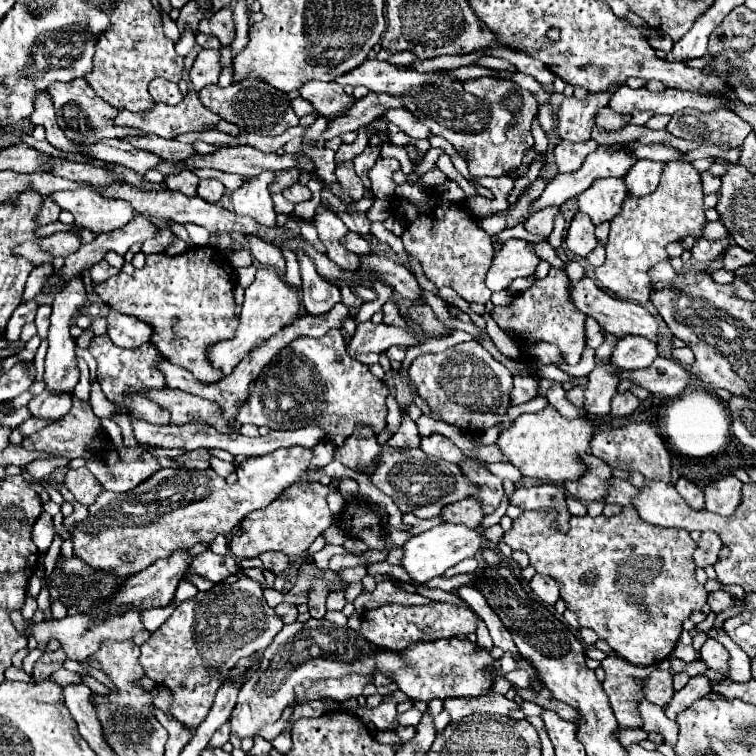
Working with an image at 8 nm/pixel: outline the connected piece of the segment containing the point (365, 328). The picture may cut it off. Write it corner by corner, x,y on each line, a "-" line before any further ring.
371,320
367,322
357,322
357,332
351,338
349,344
349,354
363,354
363,352
377,352
381,354
383,350
391,346
417,346
421,344
415,336
413,328
393,328
387,324
373,324

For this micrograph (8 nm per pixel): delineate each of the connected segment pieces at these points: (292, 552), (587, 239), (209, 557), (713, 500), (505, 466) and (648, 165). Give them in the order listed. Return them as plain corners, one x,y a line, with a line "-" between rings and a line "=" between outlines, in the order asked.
309,472
301,474
301,484
293,484
289,486
279,500
271,502
271,506
263,508
263,510
255,510
251,514
247,514
247,518
243,518
243,522
239,524
239,532
235,532
235,536
231,538
231,552
237,558
255,558
261,552
283,552
287,556
303,556
303,552
307,552
307,548
315,542
315,538
331,526
331,512
327,506
327,494
335,492
337,488
333,484
323,486
317,480
309,478
=
579,212
575,214
575,218
567,230
567,236
565,236
565,244
573,254
577,254
581,258
585,258
597,246
595,226
585,214
579,214
=
205,550
193,558
191,572
217,584
227,580
233,574
239,574
239,564
233,556
219,556
219,554
213,554
211,550
=
731,474
723,476
715,482
709,482
703,490
705,492
705,508
719,516
731,516
735,512
735,506
739,506
741,486
743,486
743,482
=
510,463
483,464
483,466
487,466
487,469
489,469
492,474
500,477
502,480
509,479
514,482
522,479
519,470
=
639,160
629,174
625,176
627,186
631,190
631,194
635,196
645,196
649,192
653,192
659,184
661,172
665,168
665,162
653,162
653,160

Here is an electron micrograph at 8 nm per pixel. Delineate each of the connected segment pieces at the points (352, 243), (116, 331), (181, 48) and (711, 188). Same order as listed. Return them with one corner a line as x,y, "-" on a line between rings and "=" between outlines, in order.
347,232
341,242
343,242
343,246
345,246
349,252
355,252
355,254
359,254
359,256
371,252
371,244
369,244
363,236
359,236
359,234
355,234
355,232
=
115,310
109,312
107,322
109,322
107,334
117,346
127,346
127,348
141,346
141,344
149,342
153,336
153,326
147,326
145,322
141,322
137,318
119,314
=
185,30
183,36
181,36
181,40
175,44
175,48
177,48
177,52
179,52
181,56
187,56
187,52
189,52
193,46
195,46
195,32
193,32
193,30
=
701,172
701,180
703,180
703,192
705,194
711,194
711,192
717,192
721,188
721,178
719,176
713,176
711,172

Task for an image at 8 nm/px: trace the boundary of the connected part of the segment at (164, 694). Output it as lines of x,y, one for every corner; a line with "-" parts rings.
155,688
151,694
153,694
153,704
155,704
157,708
161,708
163,712
169,712
171,692
169,692
169,690
163,690
163,688

